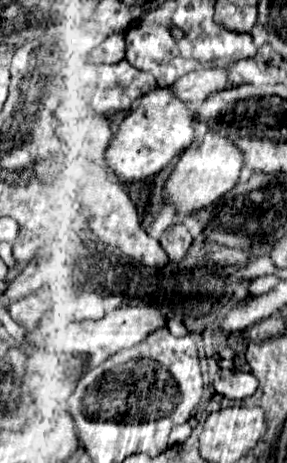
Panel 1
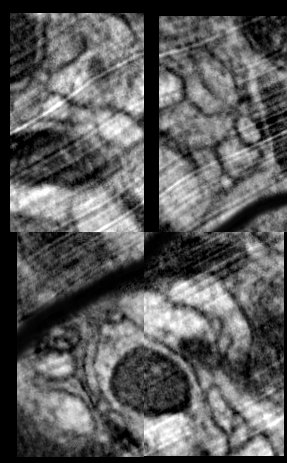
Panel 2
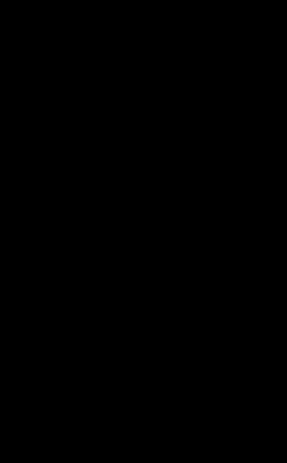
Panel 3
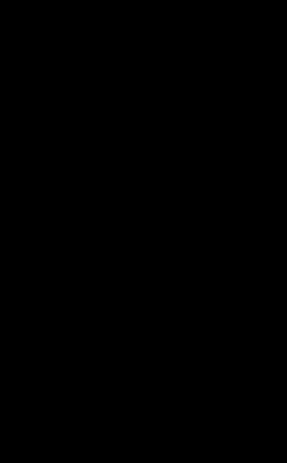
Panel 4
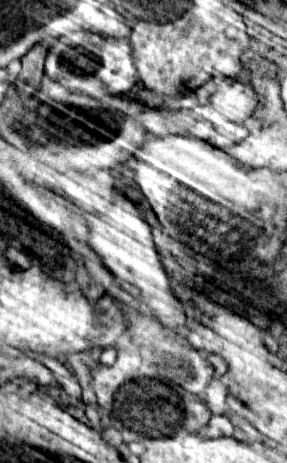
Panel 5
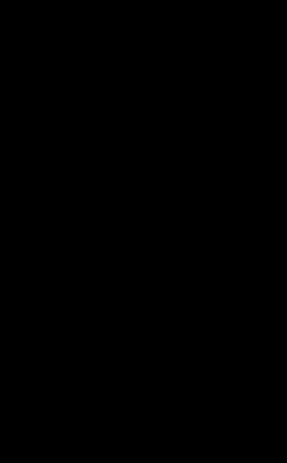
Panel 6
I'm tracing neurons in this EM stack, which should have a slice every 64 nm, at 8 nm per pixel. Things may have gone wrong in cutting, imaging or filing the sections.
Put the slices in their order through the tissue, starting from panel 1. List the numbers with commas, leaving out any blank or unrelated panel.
1, 2, 5

